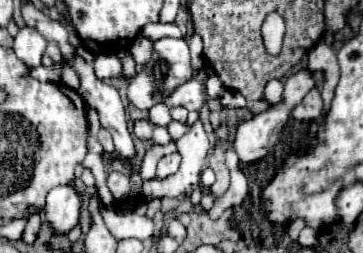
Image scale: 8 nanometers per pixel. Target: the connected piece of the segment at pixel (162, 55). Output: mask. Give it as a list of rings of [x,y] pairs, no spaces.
[[[159,39],[153,43],[153,57],[145,65],[143,71],[137,73],[133,79],[129,79],[129,89],[127,89],[127,99],[137,107],[137,109],[151,109],[153,105],[161,103],[163,95],[171,91],[171,87],[177,87],[179,83],[187,81],[193,77],[193,67],[189,61],[189,47],[185,39]]]

